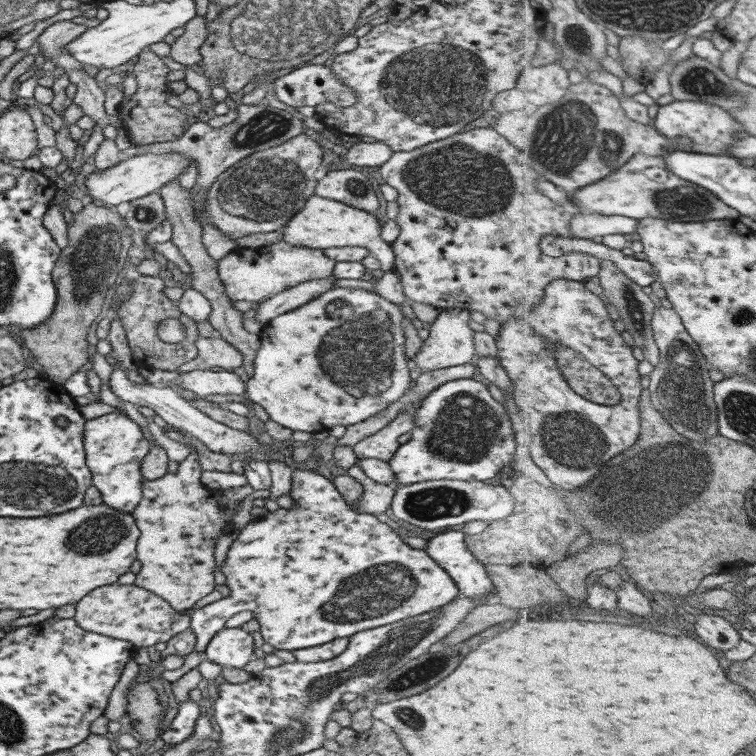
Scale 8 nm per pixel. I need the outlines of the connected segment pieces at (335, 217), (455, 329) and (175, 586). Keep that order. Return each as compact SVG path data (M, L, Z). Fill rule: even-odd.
M312 196L305 206L280 230L282 241L292 246L321 249L344 248L344 247L364 247L370 251L378 261L380 269L384 271L392 270L394 266L394 250L390 243L384 242L380 238L381 226L374 216L364 210L347 206L342 202L332 201L320 196Z
M445 309L431 324L429 337L423 340L422 348L410 360L410 365L420 370L432 371L473 362L476 357L473 339L475 332L468 327L470 320L470 312L466 309Z
M172 426L164 428L164 432L172 440L184 443L191 450L186 460L179 463L177 473L166 474L143 483L142 500L132 514L141 532L136 549L141 570L135 574L134 584L162 597L174 610L190 612L201 598L214 590L214 567L216 567L214 547L218 538L228 532L226 526L240 510L240 504L233 514L223 514L223 510L217 504L222 491L208 489L201 483L202 470L199 467L198 455L196 449L183 438L186 432Z

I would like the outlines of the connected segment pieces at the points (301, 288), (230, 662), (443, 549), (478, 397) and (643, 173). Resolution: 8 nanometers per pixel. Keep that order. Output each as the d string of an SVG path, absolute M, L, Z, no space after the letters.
M327 276L326 278L319 278L318 280L309 280L302 284L297 284L271 296L270 298L261 301L261 304L256 310L256 322L263 323L264 326L272 319L279 315L285 314L290 310L299 308L307 304L309 300L318 298L319 294L324 294L327 290L332 289L332 282L337 280L337 276Z
M241 627L219 630L207 644L205 657L223 668L242 669L254 660L252 635Z
M444 531L428 540L424 550L450 575L459 594L481 598L493 592L494 586L482 563L468 550L466 535L462 531Z
M459 378L441 384L423 398L421 407L413 414L413 419L410 441L399 445L394 456L387 462L395 474L398 486L442 479L485 481L489 478L494 479L500 472L518 471L519 441L513 435L510 405L480 381Z
M638 153L612 176L586 186L573 194L574 203L582 213L606 216L628 216L638 220L662 218L674 222L706 222L709 220L738 219L742 214L702 186L672 173L665 157Z

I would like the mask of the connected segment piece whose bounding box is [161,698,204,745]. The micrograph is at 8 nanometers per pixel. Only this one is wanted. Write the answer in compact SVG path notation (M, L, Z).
M190 698L179 706L178 714L172 720L167 732L162 733L166 744L180 744L192 737L197 719L204 713L202 703L194 703Z

